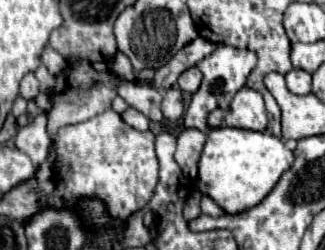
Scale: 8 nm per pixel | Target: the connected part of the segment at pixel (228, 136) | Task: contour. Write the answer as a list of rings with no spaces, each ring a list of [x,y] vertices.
[[[234,127],[210,129],[198,163],[198,189],[212,197],[224,213],[236,215],[260,203],[272,187],[280,181],[282,173],[294,163],[294,153],[284,145],[282,139],[268,131],[248,131]]]

